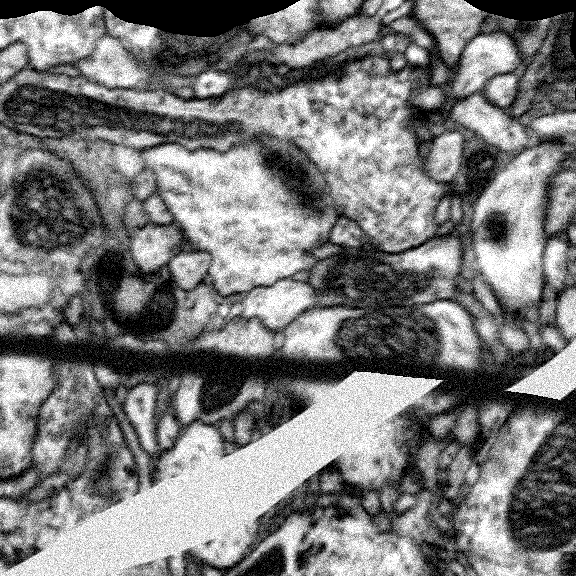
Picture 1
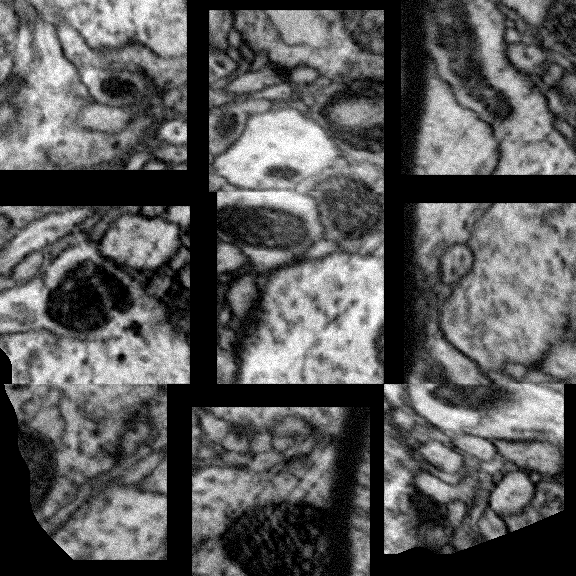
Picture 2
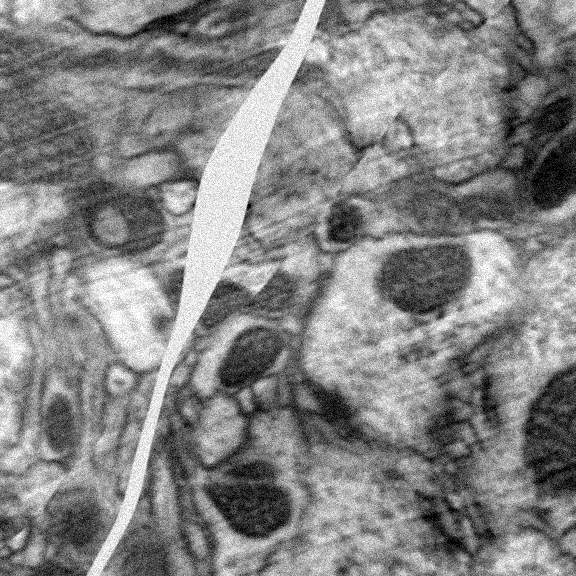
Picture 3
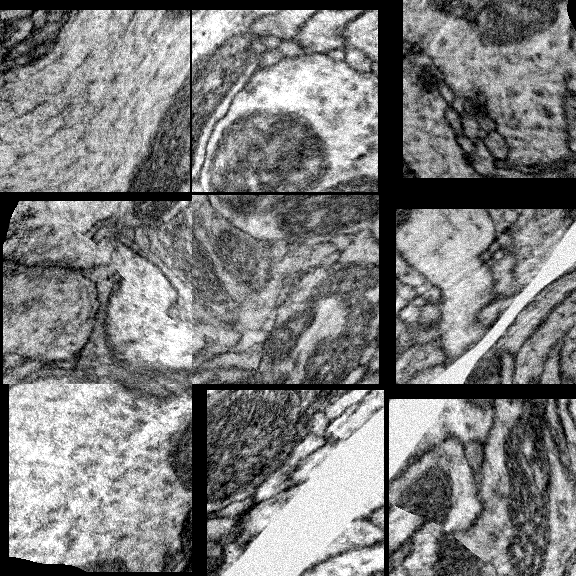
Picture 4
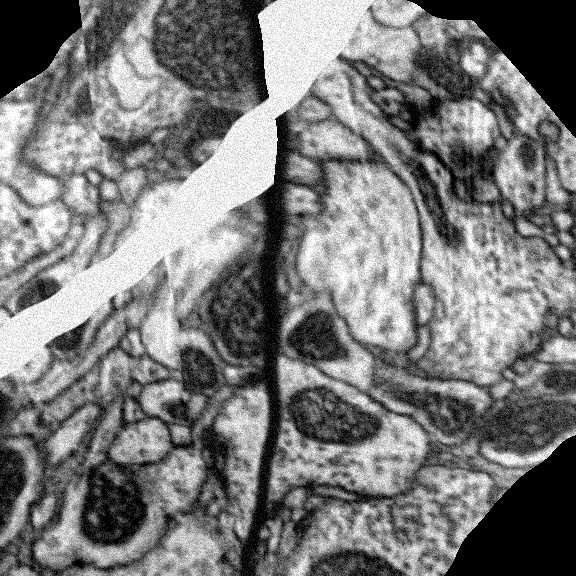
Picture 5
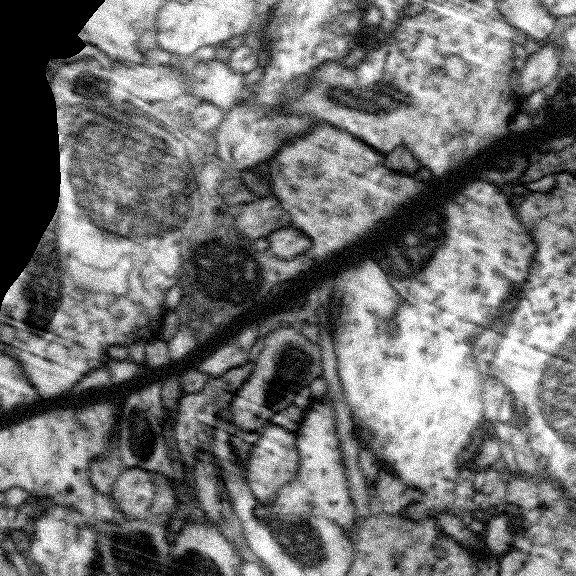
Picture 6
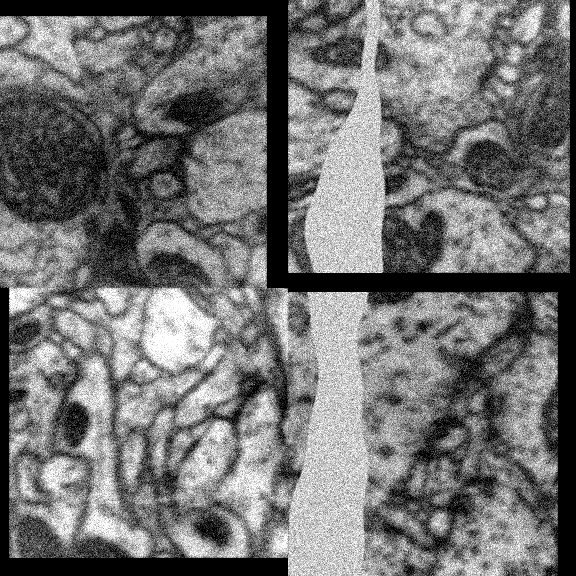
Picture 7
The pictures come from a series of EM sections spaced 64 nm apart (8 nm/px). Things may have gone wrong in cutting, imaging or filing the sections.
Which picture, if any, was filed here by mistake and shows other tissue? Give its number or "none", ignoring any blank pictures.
4

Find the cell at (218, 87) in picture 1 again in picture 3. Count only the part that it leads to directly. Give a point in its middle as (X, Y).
(212, 25)

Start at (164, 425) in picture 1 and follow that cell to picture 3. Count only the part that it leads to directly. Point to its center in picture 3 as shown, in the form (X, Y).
(190, 409)

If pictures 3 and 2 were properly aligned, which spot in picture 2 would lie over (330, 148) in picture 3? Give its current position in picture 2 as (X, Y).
(454, 208)

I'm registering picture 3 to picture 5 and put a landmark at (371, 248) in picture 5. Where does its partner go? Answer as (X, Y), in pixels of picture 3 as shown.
(303, 186)

